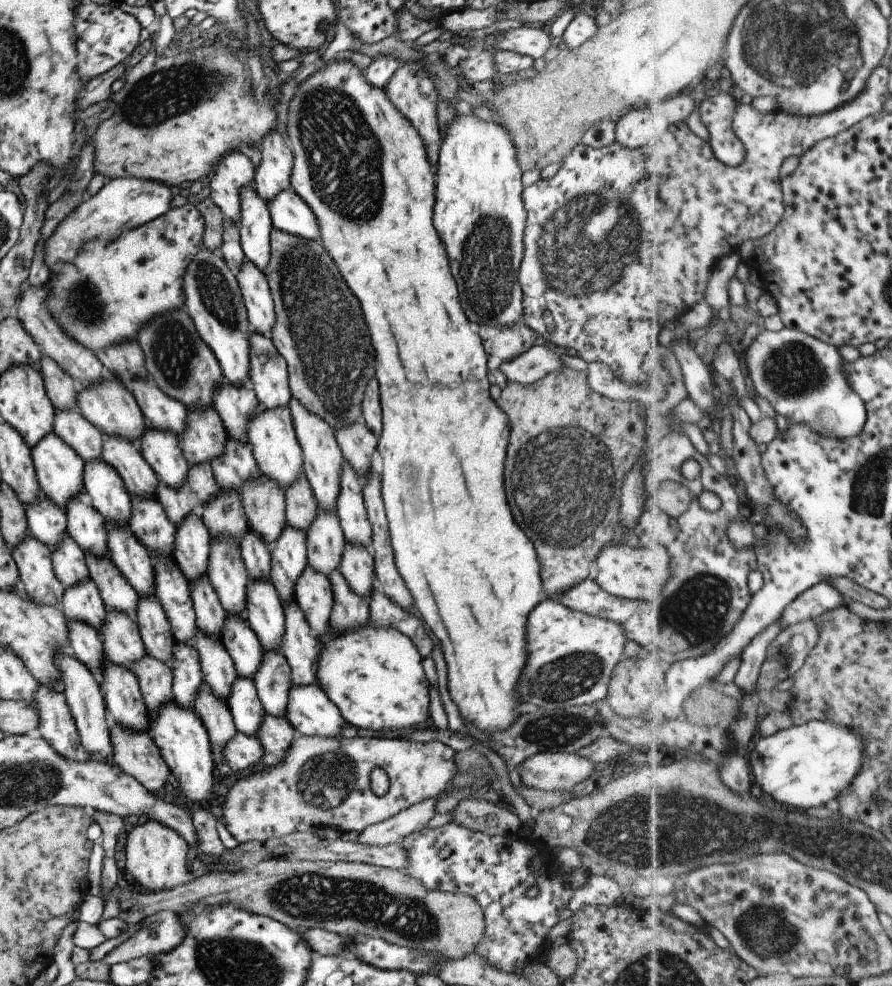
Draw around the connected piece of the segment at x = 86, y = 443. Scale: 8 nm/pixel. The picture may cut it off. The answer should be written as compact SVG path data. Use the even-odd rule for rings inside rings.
M54 409L52 431L71 447L83 462L101 459L103 434L87 422L77 409Z

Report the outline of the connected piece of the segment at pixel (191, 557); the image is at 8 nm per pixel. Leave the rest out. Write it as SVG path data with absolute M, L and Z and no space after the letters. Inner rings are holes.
M198 513L186 514L174 532L171 557L186 580L206 574L210 536Z

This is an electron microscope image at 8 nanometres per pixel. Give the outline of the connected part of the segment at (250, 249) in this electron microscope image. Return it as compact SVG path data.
M247 185L240 188L239 206L236 225L238 227L241 250L245 255L245 260L252 262L262 272L268 261L269 233L273 228L266 202L256 193L253 185Z

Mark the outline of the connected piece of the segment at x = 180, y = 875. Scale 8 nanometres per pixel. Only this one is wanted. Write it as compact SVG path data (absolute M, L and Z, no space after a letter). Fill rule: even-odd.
M147 819L142 824L136 823L126 835L124 844L125 868L133 880L147 890L172 889L174 886L185 884L203 873L213 871L203 865L197 858L185 864L188 844L168 826L153 819Z

